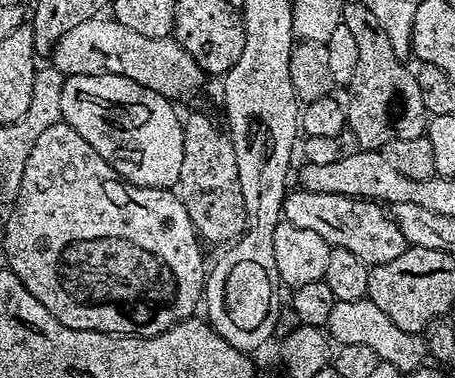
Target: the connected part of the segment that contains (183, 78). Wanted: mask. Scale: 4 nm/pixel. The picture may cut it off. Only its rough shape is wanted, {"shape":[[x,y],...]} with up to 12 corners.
{"shape":[[111,16],[66,31],[50,65],[113,73],[169,99],[206,80],[174,37]]}

